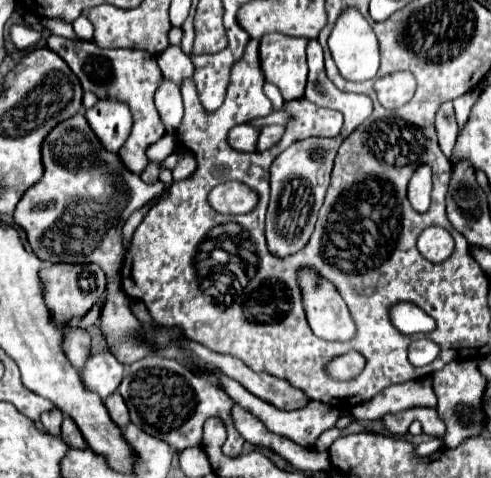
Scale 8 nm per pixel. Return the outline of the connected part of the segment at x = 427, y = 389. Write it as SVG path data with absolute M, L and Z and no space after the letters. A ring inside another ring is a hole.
M431 376L385 388L381 394L371 398L369 402L359 404L353 410L353 418L355 420L379 420L383 414L401 412L401 410L415 408L415 406L427 406L427 408L437 406L437 398L431 386Z

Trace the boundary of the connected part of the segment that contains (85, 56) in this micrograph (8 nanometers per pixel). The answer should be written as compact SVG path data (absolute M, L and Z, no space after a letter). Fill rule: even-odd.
M53 34L47 38L47 46L67 62L67 66L79 78L85 92L95 92L99 98L125 102L131 108L133 130L125 146L121 146L119 156L131 172L141 174L149 162L145 156L147 146L165 136L165 126L153 104L155 90L159 88L159 82L163 78L155 56L145 54L145 50L125 50L125 48L105 50L105 48L99 48L95 42L77 42L77 40L67 40Z

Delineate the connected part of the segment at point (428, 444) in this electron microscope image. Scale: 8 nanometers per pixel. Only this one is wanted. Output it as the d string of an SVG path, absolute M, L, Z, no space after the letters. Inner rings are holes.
M431 439L423 442L417 446L416 453L418 456L429 456L433 452L437 452L440 448L443 448L444 440Z

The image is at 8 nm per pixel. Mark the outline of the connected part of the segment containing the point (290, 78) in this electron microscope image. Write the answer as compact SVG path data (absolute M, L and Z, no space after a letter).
M280 33L266 35L261 38L261 68L265 80L275 84L285 102L303 98L308 66L306 47L308 40L285 36Z

